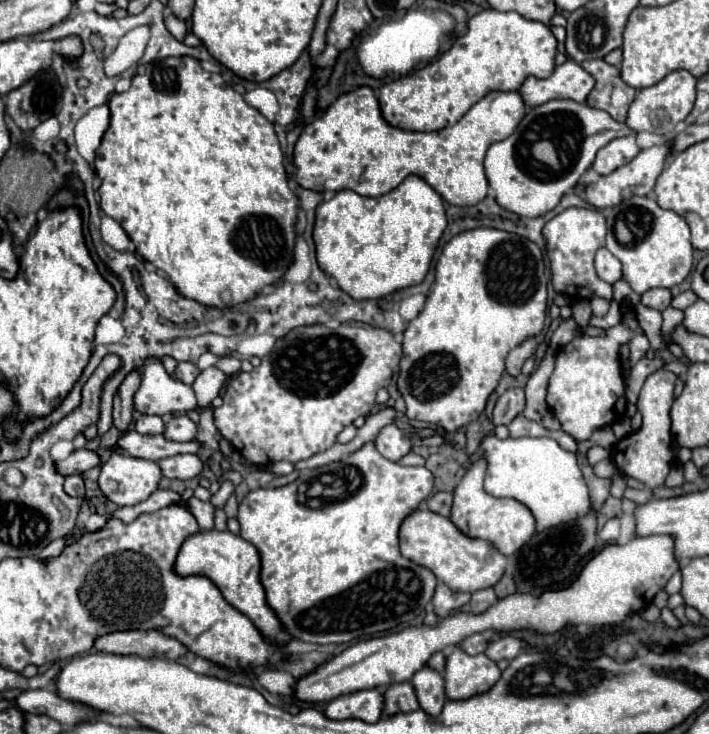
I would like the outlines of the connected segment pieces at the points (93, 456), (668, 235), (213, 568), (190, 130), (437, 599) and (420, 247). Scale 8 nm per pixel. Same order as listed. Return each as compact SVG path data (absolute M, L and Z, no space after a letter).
M79 449L73 451L65 461L57 461L57 471L61 471L63 475L73 475L73 473L83 473L87 469L93 469L101 465L101 459L95 451L91 449Z
M631 197L607 213L607 245L623 265L623 279L635 293L679 285L693 267L689 225L675 211L661 209L651 197Z
M217 529L199 531L195 535L189 535L183 541L183 545L177 553L175 565L173 565L173 569L179 577L203 575L203 577L211 579L219 587L219 591L223 593L223 597L229 605L233 605L243 615L247 615L267 641L281 647L283 643L291 641L291 635L283 631L281 623L277 623L277 617L273 615L273 611L269 611L269 607L265 603L265 591L259 581L259 567L261 567L259 553L249 541L245 541L243 537L239 537L231 531L217 531Z
M167 57L161 61L153 61L147 65L147 73L137 73L131 79L131 87L125 93L113 93L109 99L109 127L101 139L101 145L97 149L95 159L95 173L101 179L99 195L101 195L101 209L115 219L125 233L131 237L131 241L137 247L137 253L153 263L157 269L165 271L177 291L189 299L197 299L199 303L211 305L211 307L233 307L237 303L243 303L255 293L261 293L263 287L275 283L283 277L287 265L293 257L293 243L295 243L295 219L299 211L299 199L287 185L287 175L283 167L283 153L277 141L277 135L273 131L273 123L267 121L257 109L249 107L235 89L231 89L221 75L207 73L201 69L199 61L193 57Z
M439 583L433 595L433 607L435 607L435 613L443 619L451 611L469 603L469 599L471 599L471 593L457 593L457 591L451 591L445 583Z
M409 175L397 189L381 197L361 197L355 191L339 191L333 199L317 207L313 241L319 267L337 281L337 285L355 301L381 299L393 291L419 285L431 265L435 247L447 227L443 199L417 175Z

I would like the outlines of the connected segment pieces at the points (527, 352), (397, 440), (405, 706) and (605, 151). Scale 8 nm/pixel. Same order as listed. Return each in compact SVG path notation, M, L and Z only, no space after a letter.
M533 337L527 339L527 341L523 341L521 345L517 345L517 347L507 355L507 373L513 375L513 377L519 375L525 359L531 357L531 353L535 351L535 347L537 347L537 341L535 341Z
M385 425L375 439L375 447L385 459L399 461L411 451L411 439L397 425Z
M395 683L385 691L385 715L397 715L397 713L409 713L417 711L419 703L415 697L415 691L411 683Z
M635 135L617 137L597 151L597 157L593 161L593 169L599 175L609 175L617 167L627 165L637 153L639 153L639 147L635 143Z

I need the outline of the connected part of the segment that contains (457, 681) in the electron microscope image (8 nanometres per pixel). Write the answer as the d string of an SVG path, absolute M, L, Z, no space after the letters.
M455 647L447 657L445 693L449 701L487 693L501 677L499 667L487 655L467 655Z

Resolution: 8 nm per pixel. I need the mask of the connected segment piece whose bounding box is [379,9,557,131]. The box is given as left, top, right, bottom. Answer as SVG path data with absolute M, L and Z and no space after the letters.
M485 9L467 21L465 35L457 37L449 51L439 59L429 63L425 69L419 69L407 77L385 83L379 91L379 105L383 119L399 129L407 131L439 131L449 125L455 125L479 99L491 91L517 91L527 77L545 79L553 73L555 67L557 41L551 29L539 21L529 21L515 11L503 13L497 9Z

